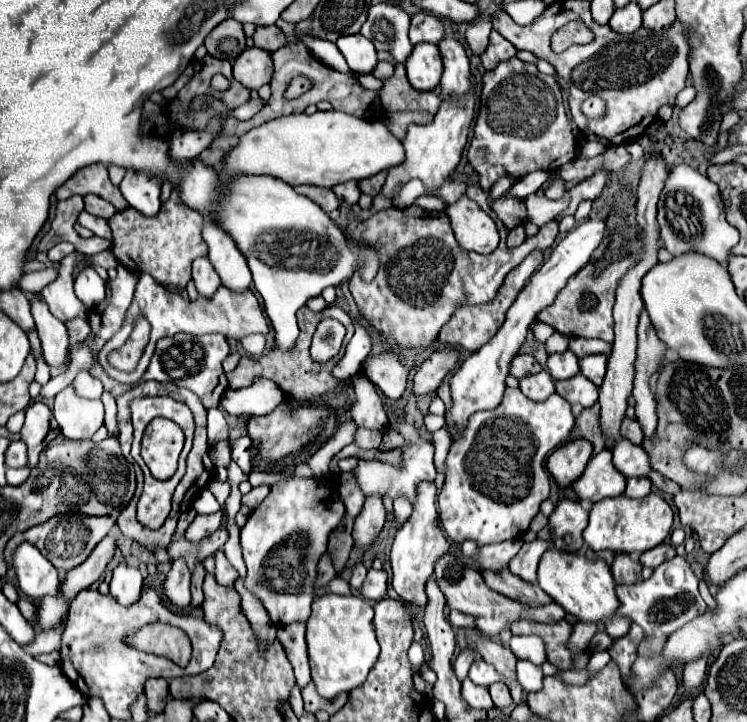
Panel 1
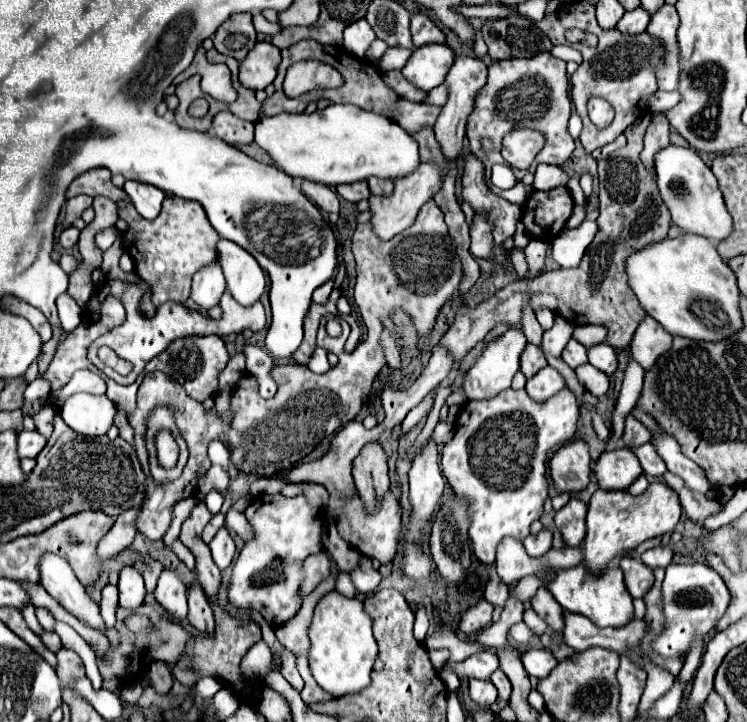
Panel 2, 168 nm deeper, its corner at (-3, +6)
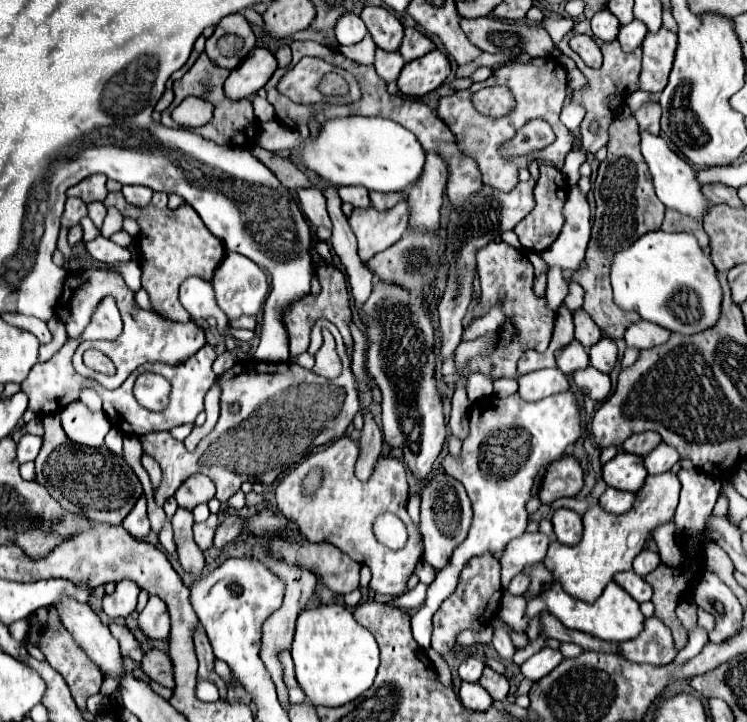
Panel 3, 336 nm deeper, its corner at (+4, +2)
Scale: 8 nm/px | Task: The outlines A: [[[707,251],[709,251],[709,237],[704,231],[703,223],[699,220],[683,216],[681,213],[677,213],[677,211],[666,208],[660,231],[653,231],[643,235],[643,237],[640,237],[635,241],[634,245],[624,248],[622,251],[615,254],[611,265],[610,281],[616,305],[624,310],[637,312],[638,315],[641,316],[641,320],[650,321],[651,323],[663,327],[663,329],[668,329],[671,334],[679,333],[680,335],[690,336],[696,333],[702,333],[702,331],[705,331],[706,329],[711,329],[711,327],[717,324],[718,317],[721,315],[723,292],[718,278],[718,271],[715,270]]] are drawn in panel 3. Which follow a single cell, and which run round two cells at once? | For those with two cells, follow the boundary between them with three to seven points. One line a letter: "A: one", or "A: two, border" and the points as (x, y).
A: two, border (661, 230), (688, 232), (706, 251)

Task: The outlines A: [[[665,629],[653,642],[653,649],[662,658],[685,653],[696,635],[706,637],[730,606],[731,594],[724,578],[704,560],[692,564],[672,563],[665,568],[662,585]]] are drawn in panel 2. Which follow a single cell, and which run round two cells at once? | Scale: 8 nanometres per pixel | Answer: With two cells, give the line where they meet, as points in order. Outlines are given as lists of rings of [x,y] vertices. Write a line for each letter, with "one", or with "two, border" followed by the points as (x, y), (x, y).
A: one

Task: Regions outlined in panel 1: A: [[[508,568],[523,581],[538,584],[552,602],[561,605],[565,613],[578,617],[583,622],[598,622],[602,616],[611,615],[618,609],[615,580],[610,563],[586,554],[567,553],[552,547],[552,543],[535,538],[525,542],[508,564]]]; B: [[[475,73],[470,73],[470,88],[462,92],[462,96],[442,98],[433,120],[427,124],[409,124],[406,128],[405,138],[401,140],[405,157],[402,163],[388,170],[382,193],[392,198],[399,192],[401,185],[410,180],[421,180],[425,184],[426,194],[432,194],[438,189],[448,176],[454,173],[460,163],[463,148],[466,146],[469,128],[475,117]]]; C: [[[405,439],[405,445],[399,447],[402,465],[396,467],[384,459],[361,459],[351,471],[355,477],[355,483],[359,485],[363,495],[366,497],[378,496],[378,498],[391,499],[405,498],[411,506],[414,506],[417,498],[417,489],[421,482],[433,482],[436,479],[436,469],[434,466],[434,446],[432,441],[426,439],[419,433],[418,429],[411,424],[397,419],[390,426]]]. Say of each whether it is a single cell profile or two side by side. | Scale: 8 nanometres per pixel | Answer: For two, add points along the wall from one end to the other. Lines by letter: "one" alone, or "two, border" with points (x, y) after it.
A: two, border (551, 545), (542, 554), (538, 562), (536, 570), (537, 583)
B: one
C: one

